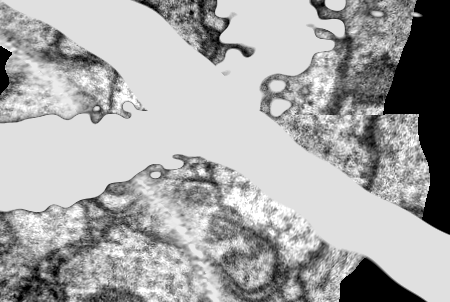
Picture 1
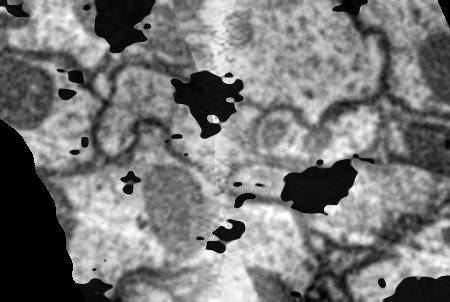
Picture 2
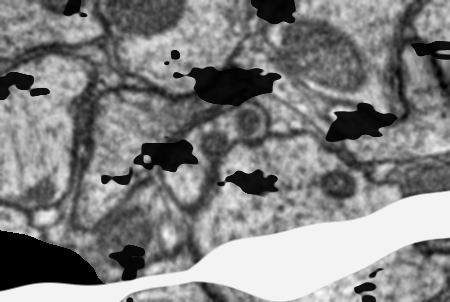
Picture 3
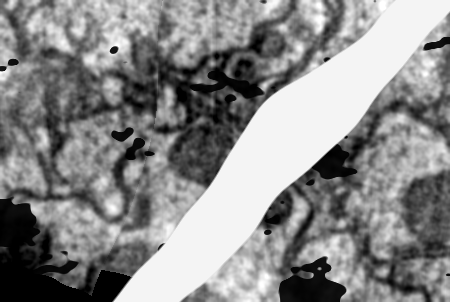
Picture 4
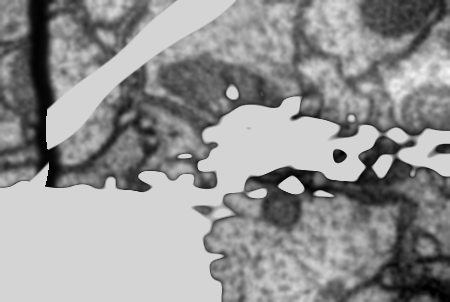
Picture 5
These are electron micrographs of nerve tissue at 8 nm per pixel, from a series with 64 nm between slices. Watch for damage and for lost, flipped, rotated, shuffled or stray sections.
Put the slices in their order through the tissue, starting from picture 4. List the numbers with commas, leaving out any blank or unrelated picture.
4, 1, 3, 2, 5

